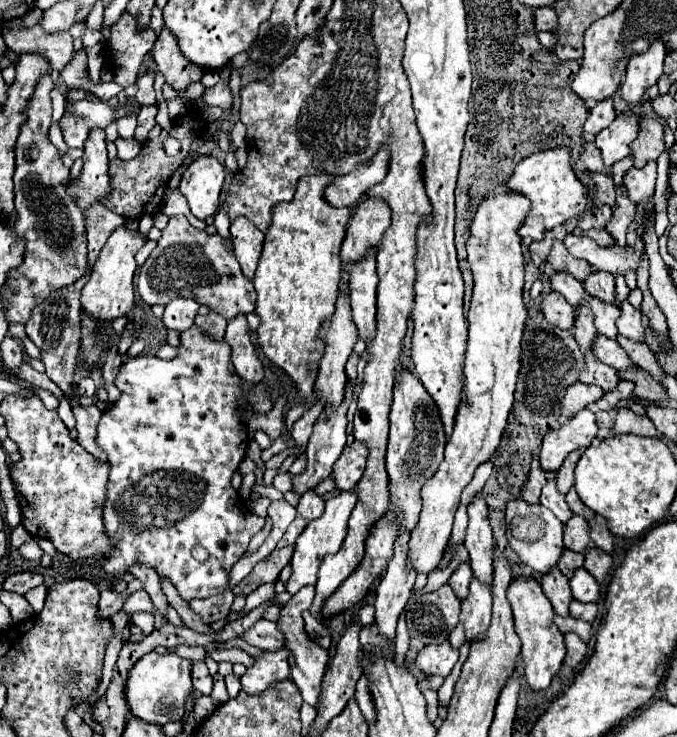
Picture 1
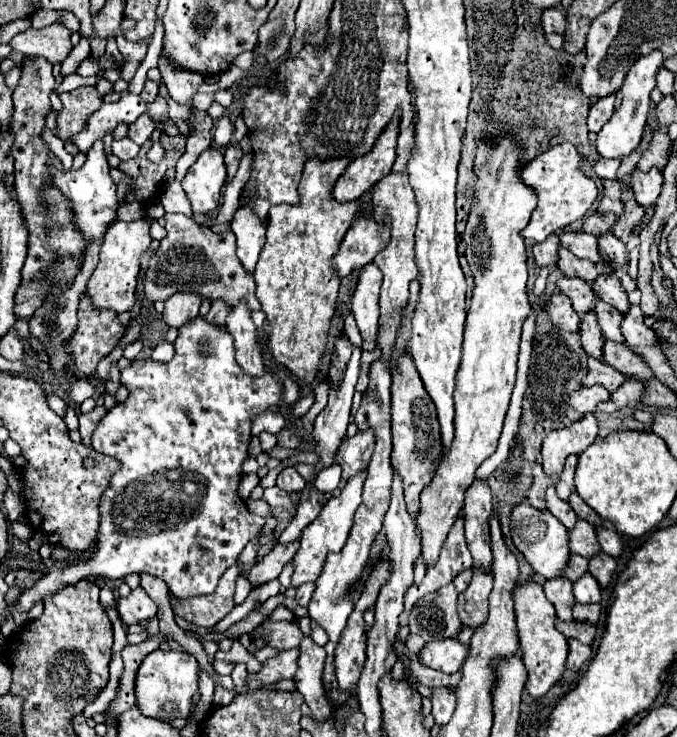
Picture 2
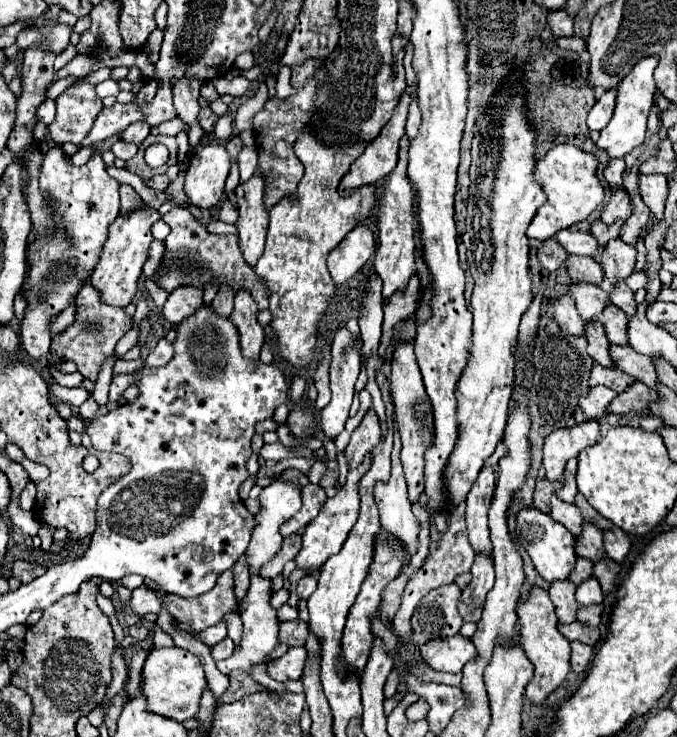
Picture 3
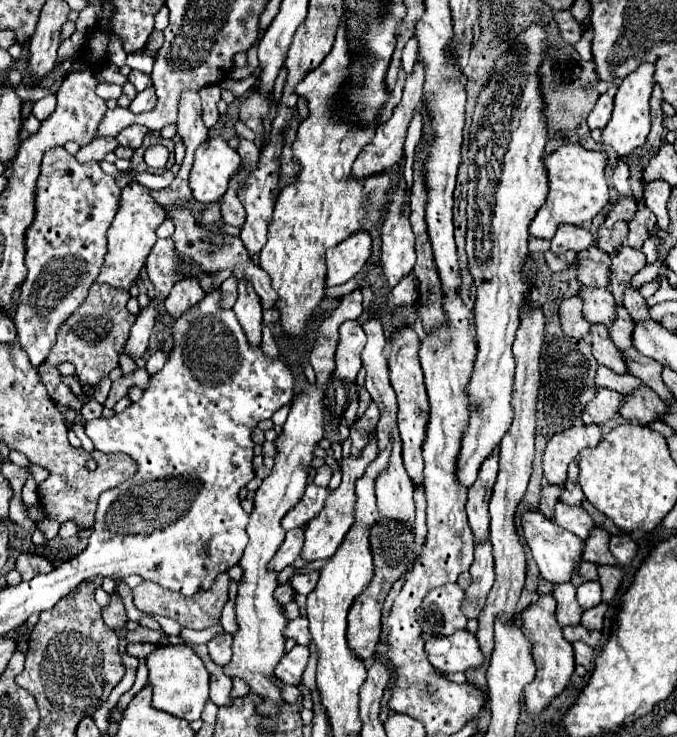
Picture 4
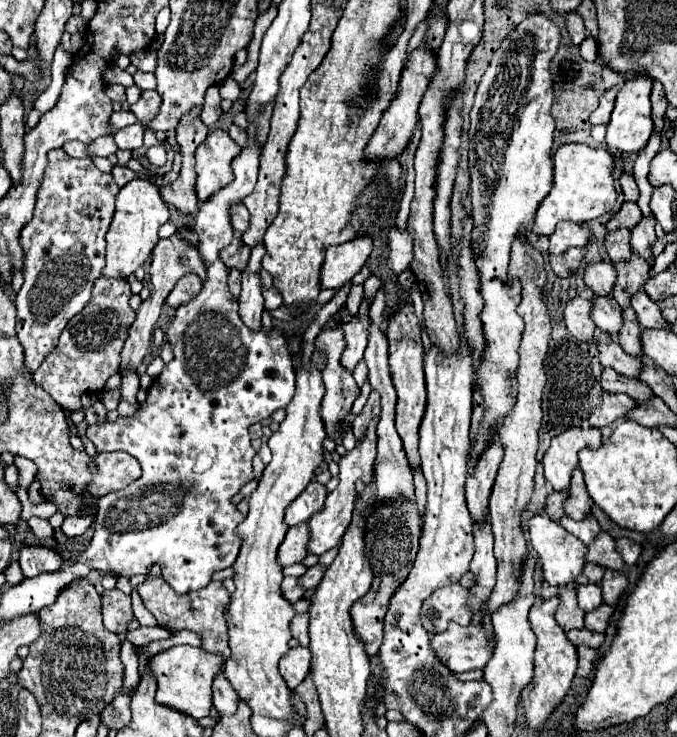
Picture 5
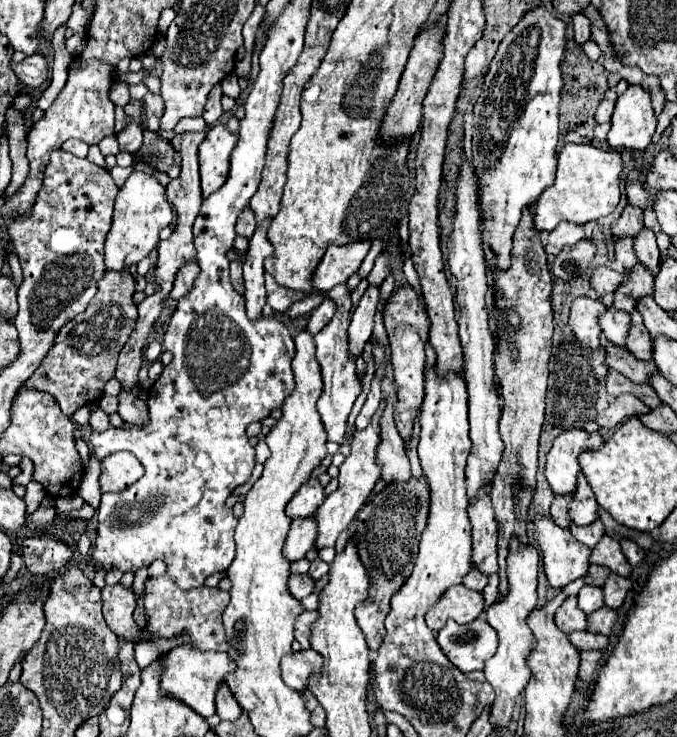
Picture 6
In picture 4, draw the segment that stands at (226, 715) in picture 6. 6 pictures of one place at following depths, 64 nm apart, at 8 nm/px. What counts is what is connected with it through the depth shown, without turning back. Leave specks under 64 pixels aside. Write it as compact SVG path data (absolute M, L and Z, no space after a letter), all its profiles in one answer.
M204 644L194 646L194 650L198 652L198 656L202 656L202 660L206 660L206 668L210 668L210 700L220 708L230 706L232 704L232 680L222 672L222 666L210 660Z

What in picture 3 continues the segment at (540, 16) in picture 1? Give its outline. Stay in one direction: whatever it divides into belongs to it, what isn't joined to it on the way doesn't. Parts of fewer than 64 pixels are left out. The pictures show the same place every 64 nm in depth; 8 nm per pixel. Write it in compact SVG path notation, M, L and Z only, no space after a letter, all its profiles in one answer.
M558 10L558 12L552 12L550 14L550 28L552 32L560 38L560 36L566 36L566 38L572 38L574 36L574 24L572 24L572 16L566 12L566 10Z

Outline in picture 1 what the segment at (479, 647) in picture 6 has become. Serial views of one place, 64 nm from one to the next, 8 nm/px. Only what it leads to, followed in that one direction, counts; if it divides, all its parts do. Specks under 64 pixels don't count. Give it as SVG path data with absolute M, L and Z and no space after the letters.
M446 640L442 644L424 646L418 652L416 666L418 666L418 670L422 670L426 674L440 674L446 678L452 672L458 658L460 658L460 652L456 648L452 648L452 644Z

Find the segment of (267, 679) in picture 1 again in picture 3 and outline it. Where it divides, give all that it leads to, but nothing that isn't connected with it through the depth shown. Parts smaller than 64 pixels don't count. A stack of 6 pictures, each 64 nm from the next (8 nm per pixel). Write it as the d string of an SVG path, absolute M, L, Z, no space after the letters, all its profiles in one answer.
M296 646L290 648L282 658L274 660L268 664L268 674L274 680L280 682L290 682L290 680L298 680L302 676L304 664L306 664L306 648L304 646Z

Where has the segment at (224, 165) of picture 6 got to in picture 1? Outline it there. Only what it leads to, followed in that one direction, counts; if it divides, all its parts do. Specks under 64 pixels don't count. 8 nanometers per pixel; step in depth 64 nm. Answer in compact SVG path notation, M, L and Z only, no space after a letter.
M200 156L194 160L180 180L180 192L186 196L192 214L200 220L214 216L220 208L220 190L226 172L218 158Z

